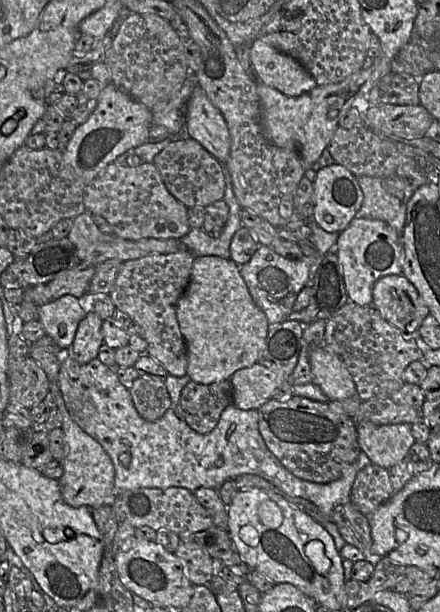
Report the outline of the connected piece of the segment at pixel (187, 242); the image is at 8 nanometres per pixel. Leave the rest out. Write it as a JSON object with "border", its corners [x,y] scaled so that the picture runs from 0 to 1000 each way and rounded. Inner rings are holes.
{"border":[[[502,273],[509,281],[511,315],[507,328],[520,338],[520,355],[509,371],[507,381],[495,389],[484,389],[461,374],[439,374],[407,391],[425,408],[434,410],[441,418],[495,418],[509,423],[523,423],[523,400],[536,377],[550,369],[545,358],[545,337],[527,306],[525,286],[514,273]]]}

